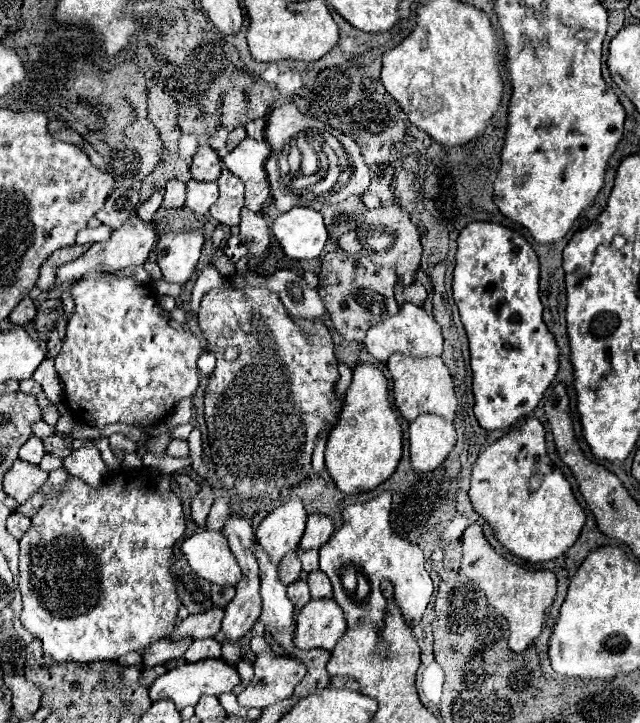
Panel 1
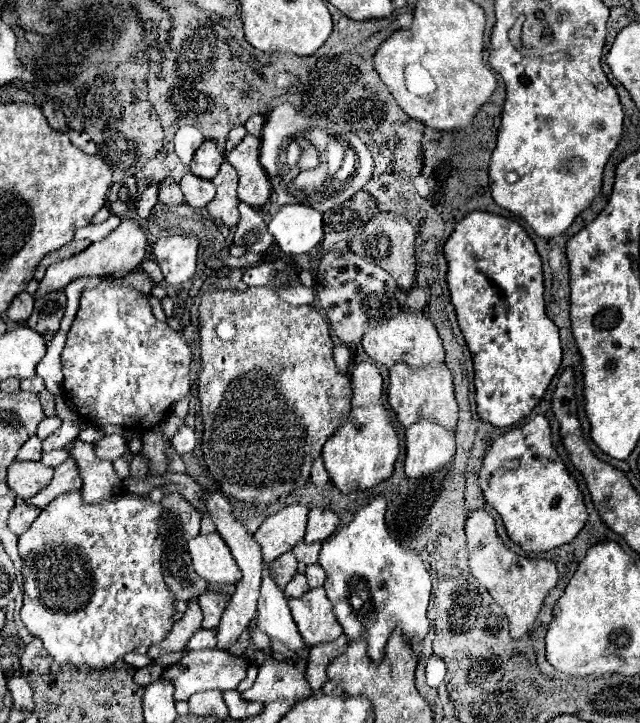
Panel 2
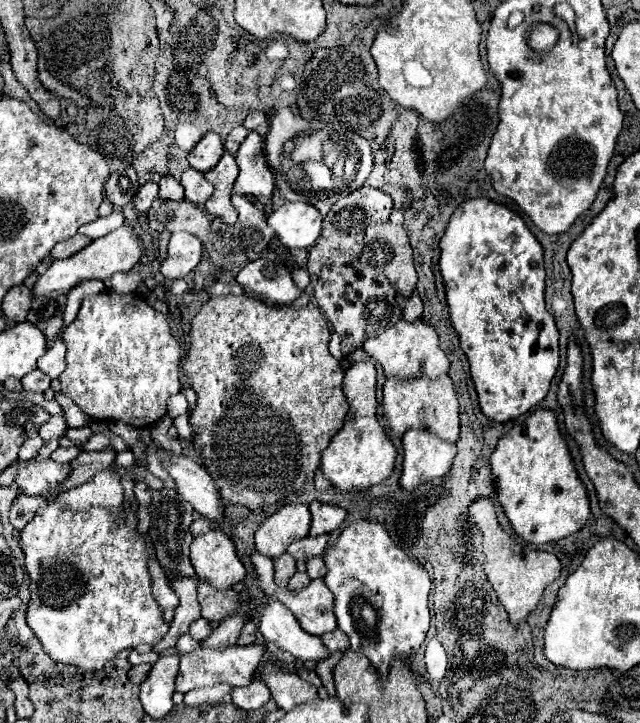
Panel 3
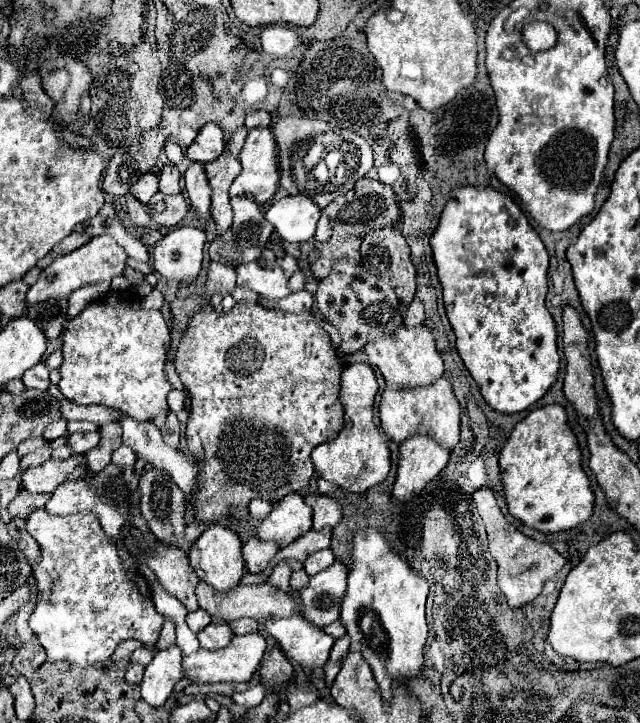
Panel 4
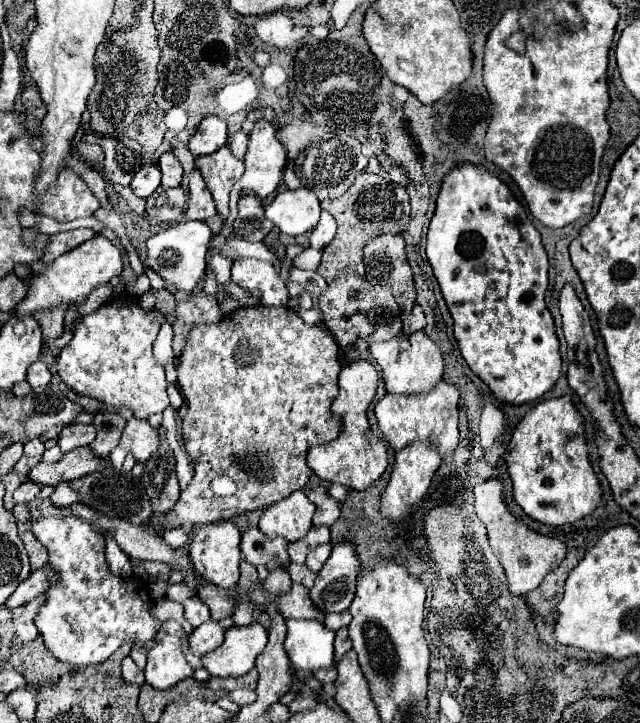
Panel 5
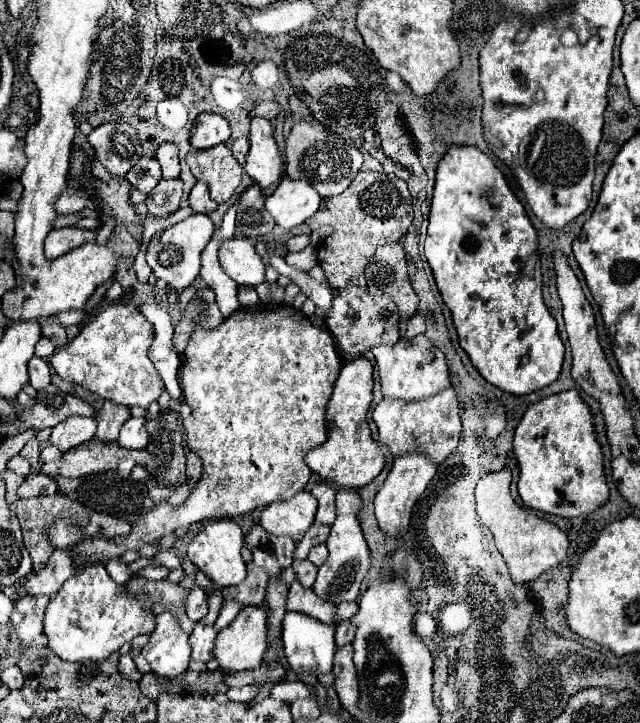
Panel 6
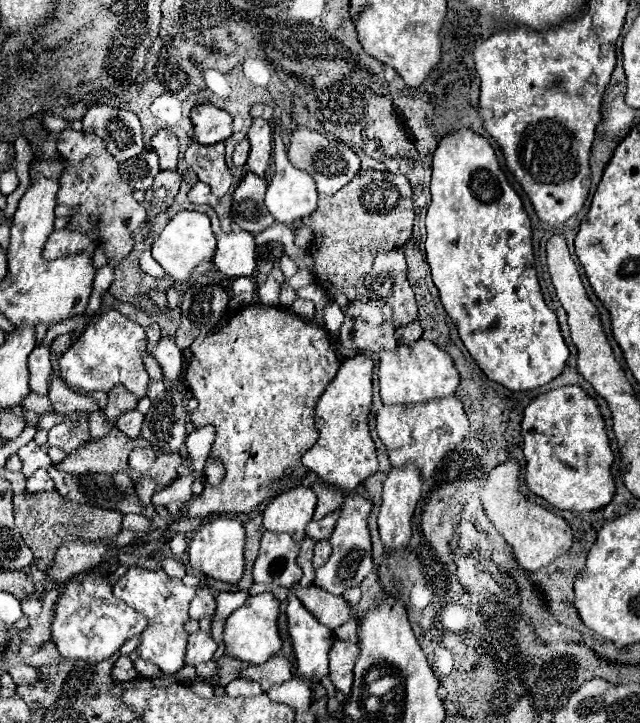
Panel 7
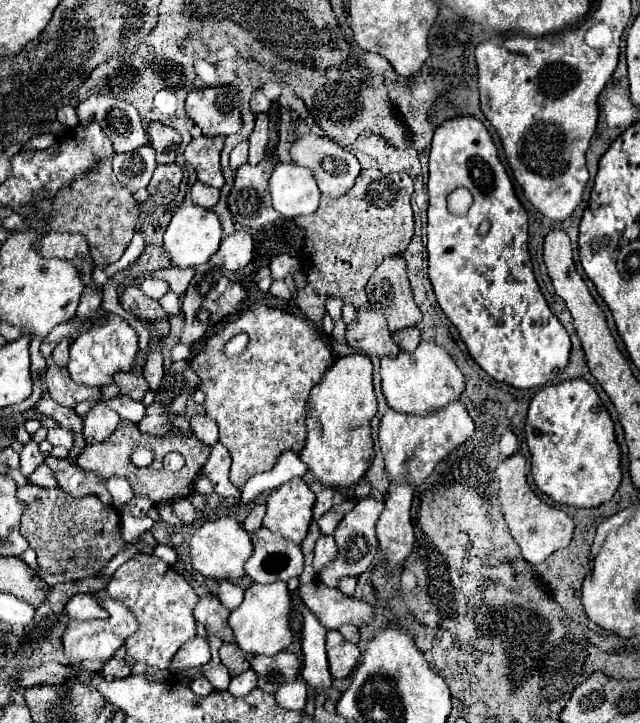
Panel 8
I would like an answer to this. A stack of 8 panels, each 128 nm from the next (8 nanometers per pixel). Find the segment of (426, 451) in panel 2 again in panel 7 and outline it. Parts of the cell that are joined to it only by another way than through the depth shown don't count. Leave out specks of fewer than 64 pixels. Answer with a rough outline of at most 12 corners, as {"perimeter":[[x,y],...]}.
{"perimeter":[[416,466],[392,468],[378,530],[384,546],[408,546],[420,498]]}

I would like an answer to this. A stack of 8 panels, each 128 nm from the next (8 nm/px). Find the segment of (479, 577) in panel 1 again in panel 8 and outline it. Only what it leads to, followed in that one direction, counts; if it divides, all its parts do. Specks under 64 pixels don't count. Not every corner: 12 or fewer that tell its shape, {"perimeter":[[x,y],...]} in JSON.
{"perimeter":[[526,458],[498,464],[498,500],[522,556],[540,564],[574,520],[526,482]]}

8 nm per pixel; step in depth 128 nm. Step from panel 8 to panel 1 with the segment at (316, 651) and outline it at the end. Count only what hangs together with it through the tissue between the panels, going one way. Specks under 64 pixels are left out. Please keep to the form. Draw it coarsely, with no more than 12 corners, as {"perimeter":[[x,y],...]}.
{"perimeter":[[256,546],[260,622],[283,647],[293,646],[294,604],[278,568]]}

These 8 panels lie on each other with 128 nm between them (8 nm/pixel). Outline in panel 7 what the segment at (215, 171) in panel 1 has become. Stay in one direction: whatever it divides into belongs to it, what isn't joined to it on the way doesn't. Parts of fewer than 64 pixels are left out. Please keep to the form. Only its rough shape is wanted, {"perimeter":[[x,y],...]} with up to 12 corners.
{"perimeter":[[212,104],[192,108],[194,140],[216,144],[232,136],[232,116]]}

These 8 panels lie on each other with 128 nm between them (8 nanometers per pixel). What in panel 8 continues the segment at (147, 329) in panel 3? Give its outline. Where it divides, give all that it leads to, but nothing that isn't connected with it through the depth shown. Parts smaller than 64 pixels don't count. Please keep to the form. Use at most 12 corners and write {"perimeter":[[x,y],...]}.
{"perimeter":[[108,314],[72,342],[76,384],[106,386],[132,370],[138,332]]}

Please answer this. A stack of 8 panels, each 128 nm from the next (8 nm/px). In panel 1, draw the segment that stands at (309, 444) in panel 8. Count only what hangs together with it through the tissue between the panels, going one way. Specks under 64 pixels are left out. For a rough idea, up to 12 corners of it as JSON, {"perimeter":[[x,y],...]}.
{"perimeter":[[354,368],[326,444],[344,494],[374,490],[402,456],[388,380]]}

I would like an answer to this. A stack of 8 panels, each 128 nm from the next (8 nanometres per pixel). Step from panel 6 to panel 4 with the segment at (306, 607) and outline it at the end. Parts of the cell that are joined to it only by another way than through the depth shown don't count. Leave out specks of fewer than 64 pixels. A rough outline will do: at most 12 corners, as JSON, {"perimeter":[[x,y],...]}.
{"perimeter":[[200,582],[200,608],[226,622],[302,614],[298,596],[268,584],[228,592]]}

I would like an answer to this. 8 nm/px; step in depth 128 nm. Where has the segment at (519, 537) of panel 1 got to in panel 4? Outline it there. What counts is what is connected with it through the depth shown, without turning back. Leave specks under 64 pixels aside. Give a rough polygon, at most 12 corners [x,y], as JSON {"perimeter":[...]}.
{"perimeter":[[560,404],[500,452],[506,504],[540,532],[576,528],[594,492]]}

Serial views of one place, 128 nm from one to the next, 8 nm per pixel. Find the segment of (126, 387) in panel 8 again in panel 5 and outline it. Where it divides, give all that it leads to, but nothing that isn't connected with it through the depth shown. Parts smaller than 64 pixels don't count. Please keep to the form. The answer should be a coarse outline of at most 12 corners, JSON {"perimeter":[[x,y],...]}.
{"perimeter":[[100,412],[92,424],[98,434],[90,442],[96,456],[108,456],[118,446],[126,420]]}

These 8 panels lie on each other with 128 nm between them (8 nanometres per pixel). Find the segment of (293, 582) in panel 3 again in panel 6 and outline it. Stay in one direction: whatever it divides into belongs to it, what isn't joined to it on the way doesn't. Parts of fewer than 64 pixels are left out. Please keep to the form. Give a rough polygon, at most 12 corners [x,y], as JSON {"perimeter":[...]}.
{"perimeter":[[294,560],[298,582],[312,588],[318,568],[310,560]]}

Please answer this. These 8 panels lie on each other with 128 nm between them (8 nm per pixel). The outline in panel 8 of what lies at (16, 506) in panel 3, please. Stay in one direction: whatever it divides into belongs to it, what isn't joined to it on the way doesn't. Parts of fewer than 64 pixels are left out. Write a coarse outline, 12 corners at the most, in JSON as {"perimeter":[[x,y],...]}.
{"perimeter":[[40,464],[28,478],[30,484],[54,488],[56,476],[46,464]]}

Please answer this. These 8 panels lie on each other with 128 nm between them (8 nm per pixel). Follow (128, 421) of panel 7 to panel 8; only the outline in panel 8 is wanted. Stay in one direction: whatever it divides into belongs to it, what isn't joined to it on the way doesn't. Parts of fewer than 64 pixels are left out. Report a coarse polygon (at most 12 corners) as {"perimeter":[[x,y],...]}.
{"perimeter":[[128,396],[106,400],[120,418],[138,424],[144,416],[144,404]]}

